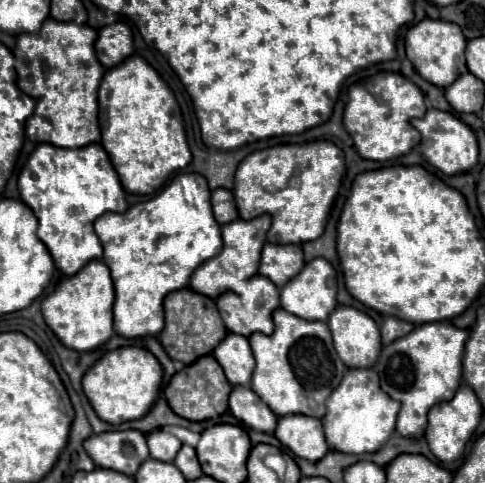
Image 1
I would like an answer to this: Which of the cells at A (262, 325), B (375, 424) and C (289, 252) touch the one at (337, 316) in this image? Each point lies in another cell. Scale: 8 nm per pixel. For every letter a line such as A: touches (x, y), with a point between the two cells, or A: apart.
A: apart
B: touches (360, 367)
C: apart

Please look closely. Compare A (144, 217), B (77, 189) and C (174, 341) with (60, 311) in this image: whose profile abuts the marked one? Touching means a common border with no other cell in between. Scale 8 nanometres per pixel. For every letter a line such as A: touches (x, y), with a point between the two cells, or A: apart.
A: touches (114, 293)
B: touches (82, 267)
C: apart

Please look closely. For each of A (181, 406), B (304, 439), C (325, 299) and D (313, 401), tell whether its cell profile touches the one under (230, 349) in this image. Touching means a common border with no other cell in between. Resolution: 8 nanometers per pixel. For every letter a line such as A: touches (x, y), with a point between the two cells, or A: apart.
A: touches (222, 369)
B: apart
C: apart
D: touches (254, 360)

